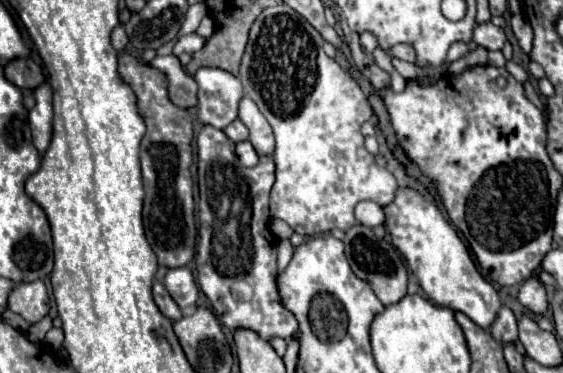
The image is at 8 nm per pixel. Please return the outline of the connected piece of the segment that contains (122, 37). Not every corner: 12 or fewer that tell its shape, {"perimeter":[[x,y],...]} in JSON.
{"perimeter":[[123,26],[111,32],[111,44],[115,50],[123,50],[129,42]]}

